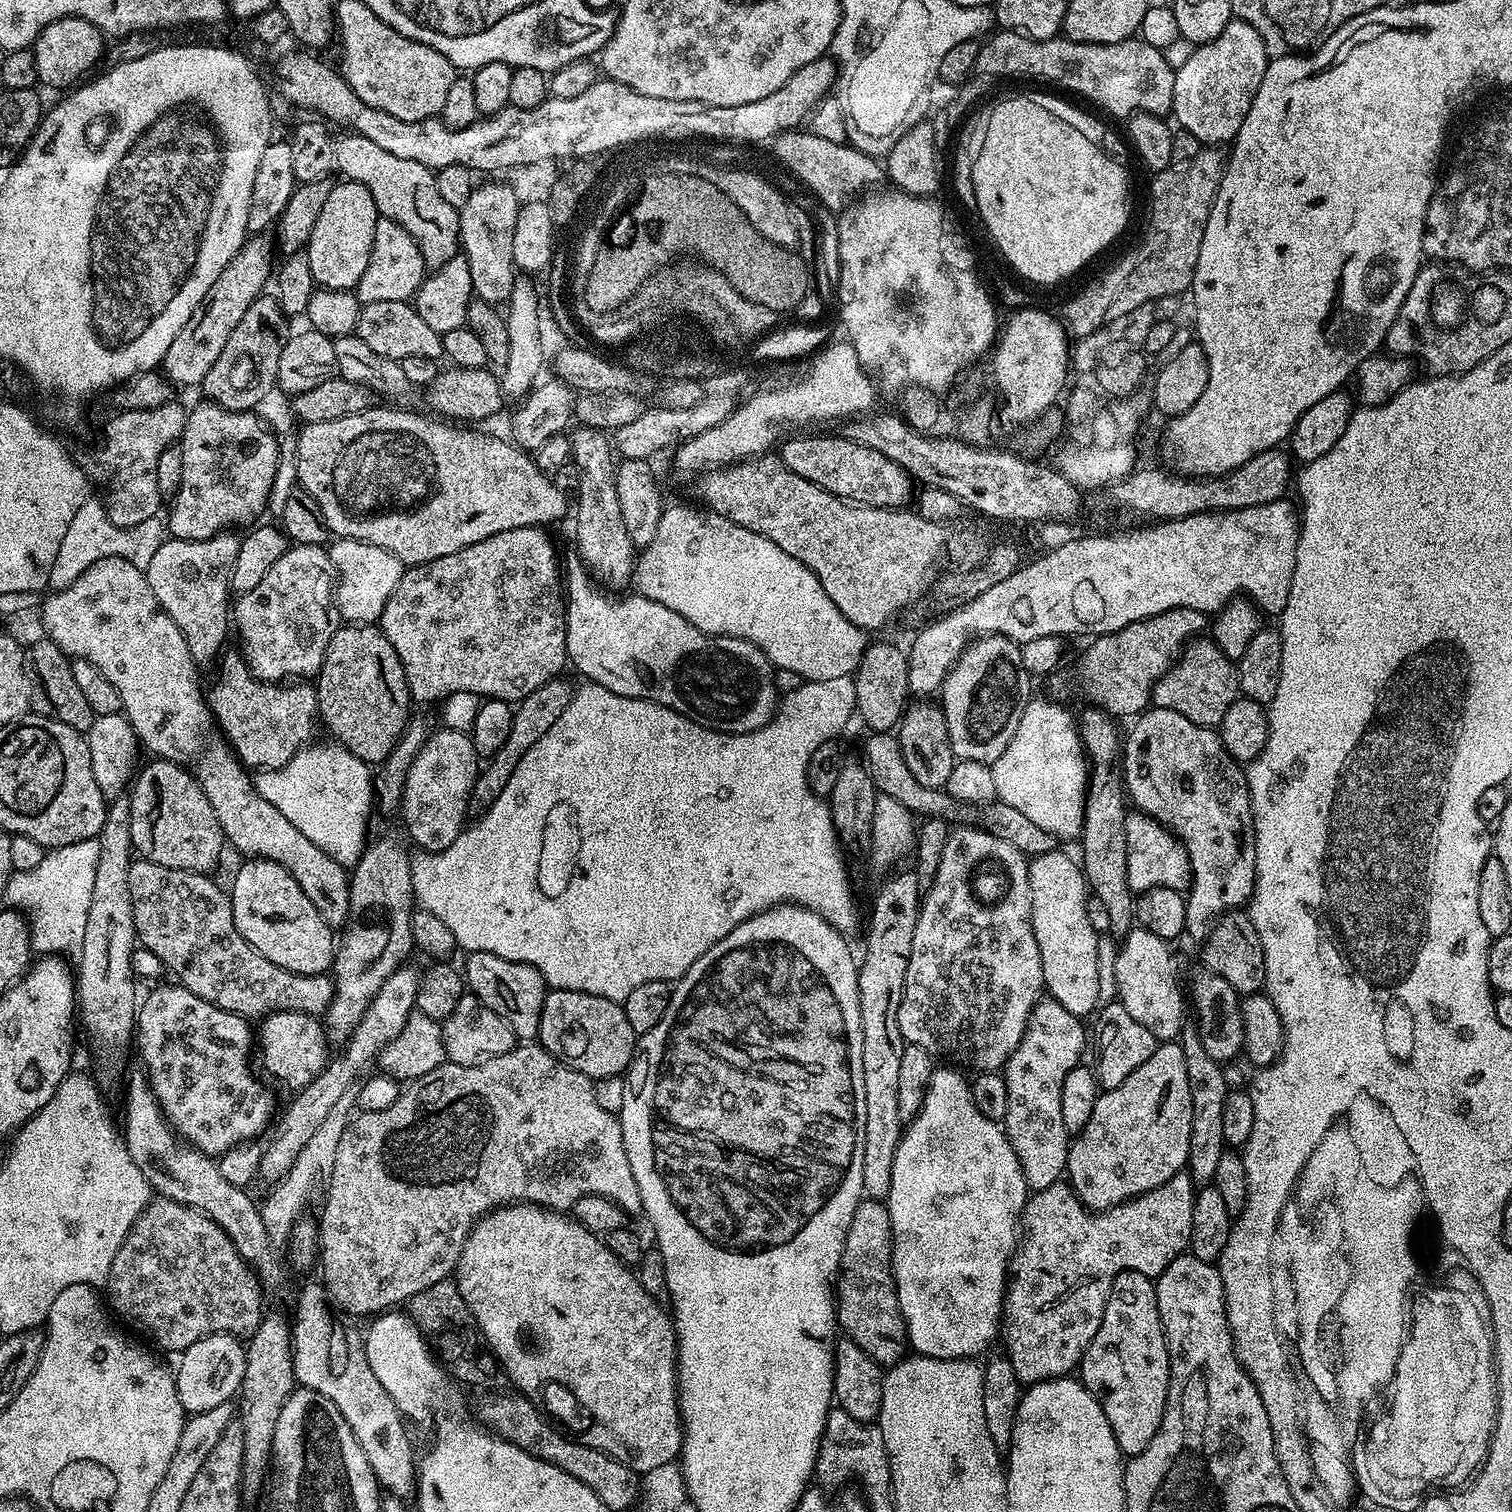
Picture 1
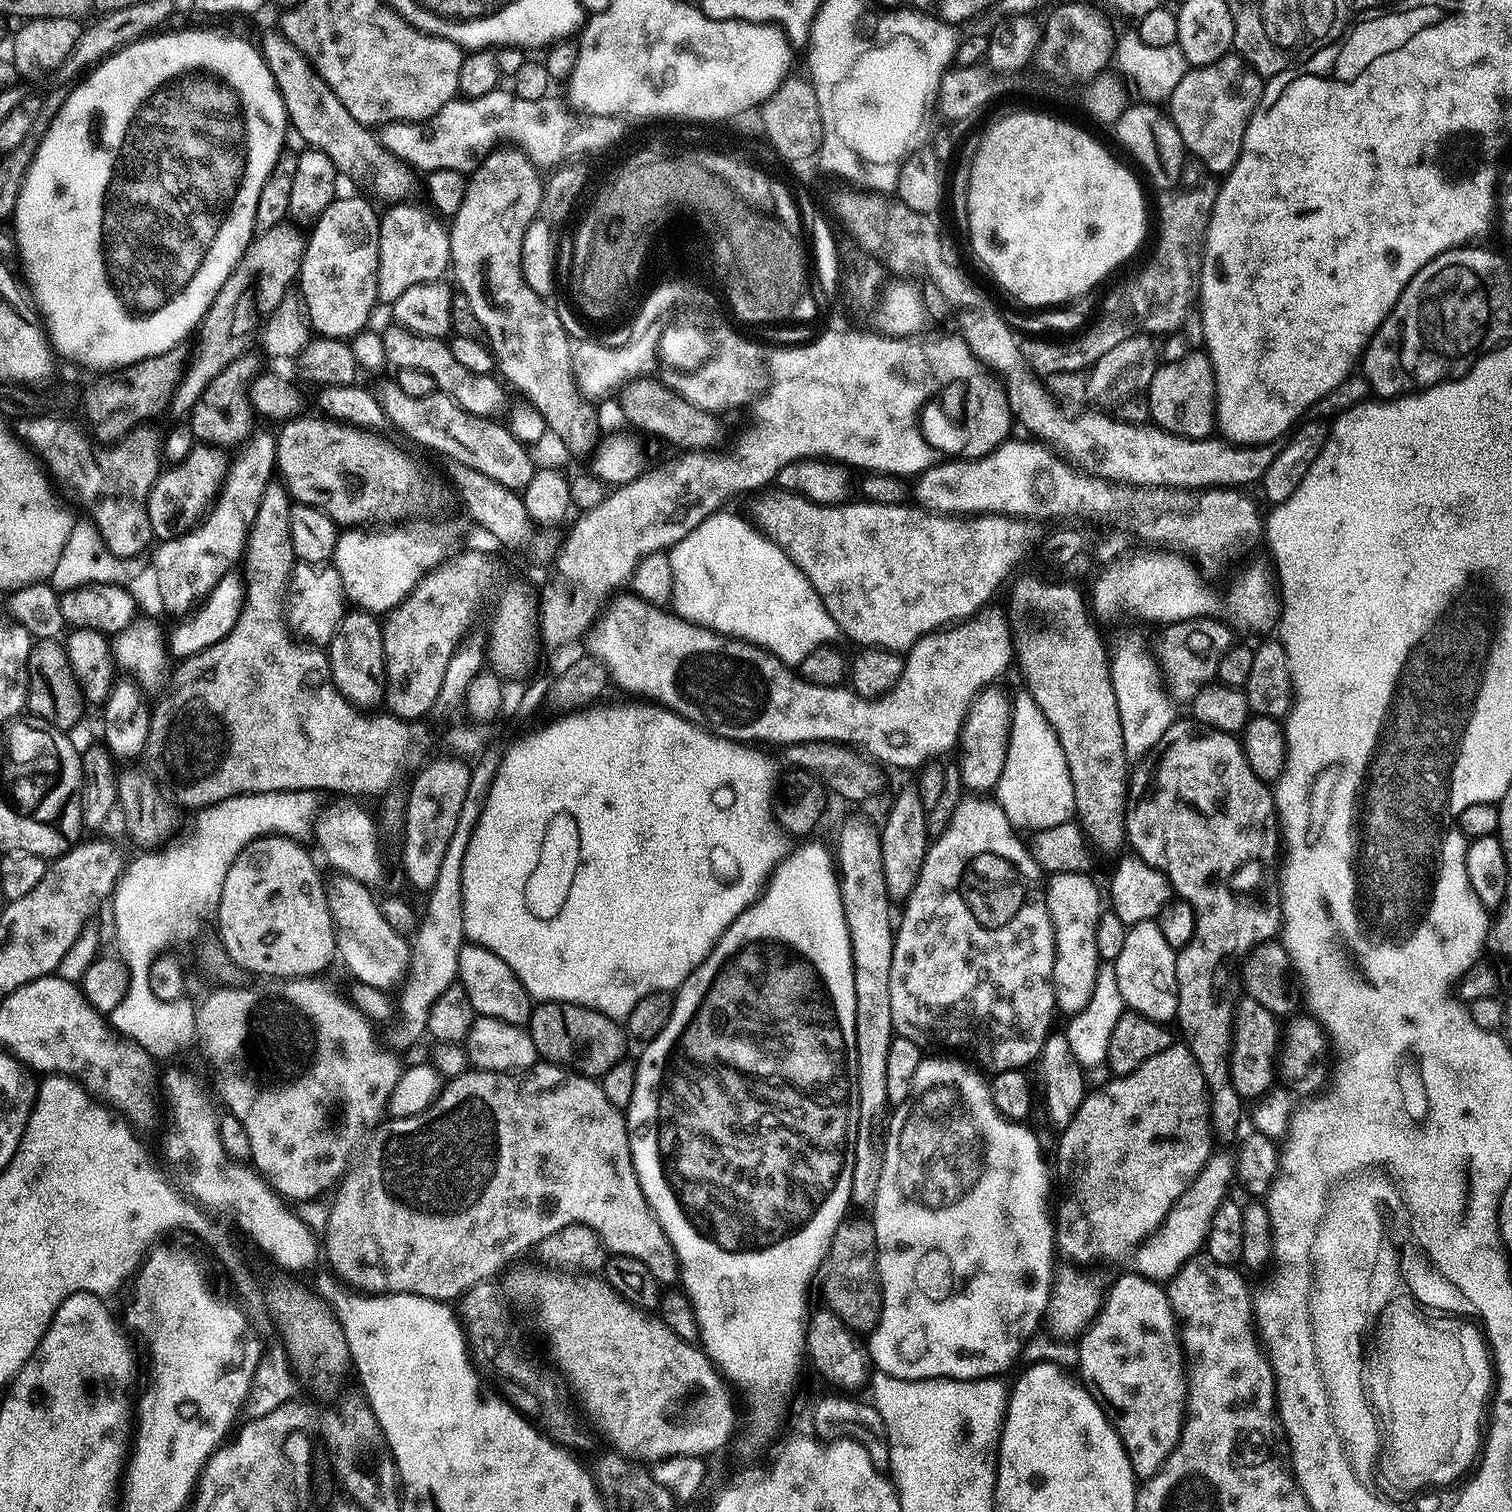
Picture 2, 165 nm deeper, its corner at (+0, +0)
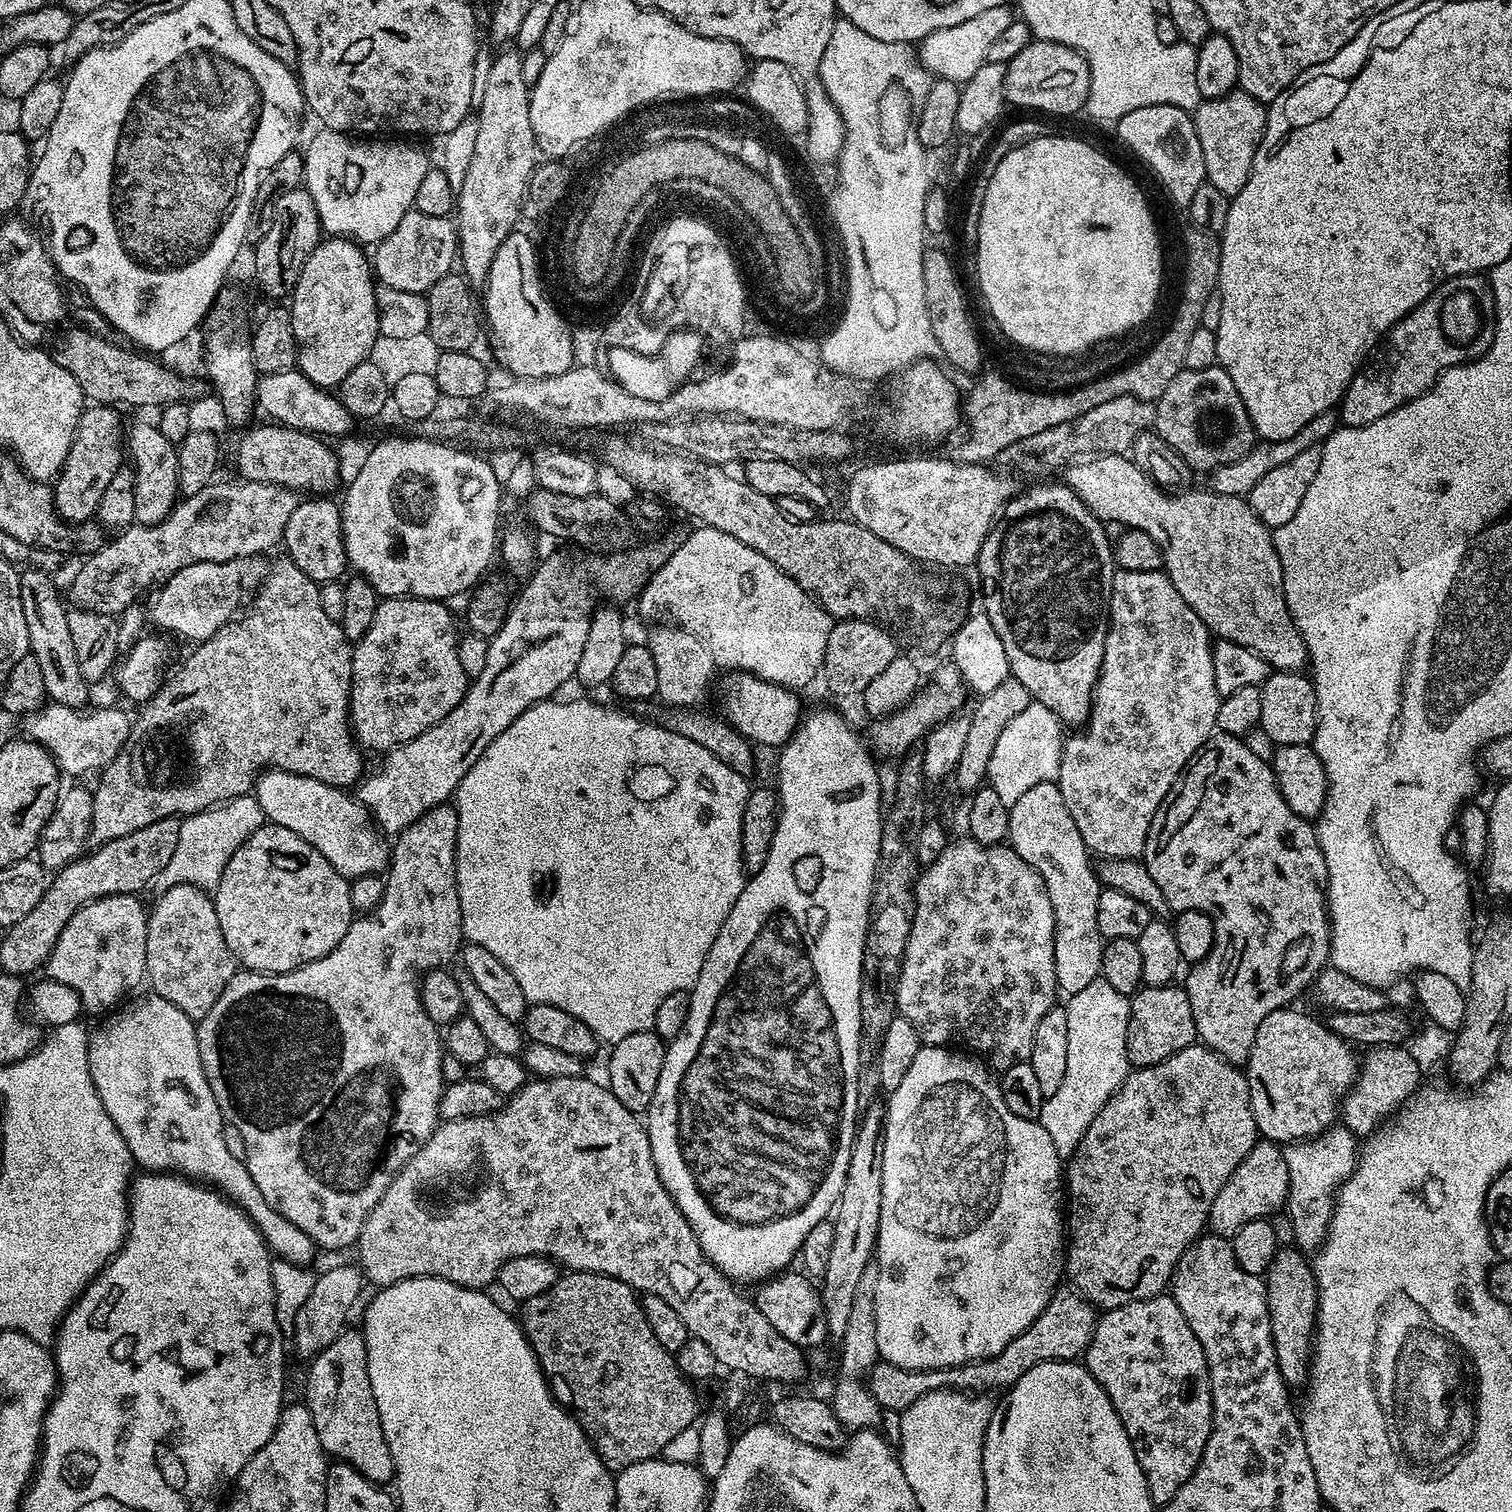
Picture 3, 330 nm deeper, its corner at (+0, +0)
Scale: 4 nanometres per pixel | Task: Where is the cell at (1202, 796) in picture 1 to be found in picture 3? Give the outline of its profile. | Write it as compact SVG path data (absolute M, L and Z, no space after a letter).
M1217 731L1196 753L1192 763L1183 773L1174 794L1169 795L1164 805L1154 814L1150 822L1142 861L1146 870L1150 872L1150 876L1162 890L1162 897L1166 898L1173 913L1198 910L1205 912L1214 922L1214 946L1210 954L1206 954L1206 958L1202 958L1197 964L1187 969L1188 981L1183 981L1182 987L1188 991L1190 1010L1194 1010L1194 1026L1199 1043L1219 1054L1223 1060L1229 1060L1231 1064L1247 1065L1248 1055L1254 1046L1254 1034L1258 1034L1258 1026L1262 1026L1262 1018L1266 1018L1266 1014L1274 1014L1274 1010L1296 1002L1292 1000L1298 999L1303 992L1305 995L1305 985L1303 988L1300 983L1303 980L1305 982L1315 980L1320 969L1325 967L1330 960L1332 929L1326 907L1328 871L1326 858L1322 854L1316 837L1315 827L1305 822L1302 817L1296 816L1294 810L1290 810L1290 806L1286 806L1286 798L1282 798L1278 790L1269 761L1258 758L1258 754L1254 754L1254 750L1250 750L1250 746L1241 737L1228 736L1225 732Z

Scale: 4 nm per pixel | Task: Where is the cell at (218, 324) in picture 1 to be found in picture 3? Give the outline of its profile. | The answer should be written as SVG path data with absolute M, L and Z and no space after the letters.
M112 406L85 407L74 430L72 452L66 454L64 467L54 480L56 513L69 525L83 524L95 517L106 485L114 479L114 474L118 474L118 470L125 463L126 452L122 447L120 416L116 411Z

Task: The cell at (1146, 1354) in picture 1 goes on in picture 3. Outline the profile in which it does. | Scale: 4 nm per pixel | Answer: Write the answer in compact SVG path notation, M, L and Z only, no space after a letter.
M1161 1294L1154 1298L1130 1302L1126 1306L1107 1309L1097 1319L1096 1329L1090 1338L1088 1349L1084 1352L1082 1360L1088 1372L1106 1390L1106 1394L1118 1414L1118 1418L1122 1418L1122 1426L1126 1426L1126 1434L1130 1438L1130 1442L1134 1446L1134 1454L1138 1458L1138 1466L1142 1466L1142 1474L1146 1474L1146 1486L1150 1490L1150 1498L1153 1504L1159 1506L1170 1502L1170 1498L1174 1498L1174 1494L1178 1494L1178 1490L1188 1481L1190 1474L1194 1474L1212 1429L1212 1387L1208 1377L1208 1363L1198 1338L1194 1338L1194 1330L1190 1330L1190 1322L1186 1322L1182 1310L1178 1310L1175 1300L1168 1294Z

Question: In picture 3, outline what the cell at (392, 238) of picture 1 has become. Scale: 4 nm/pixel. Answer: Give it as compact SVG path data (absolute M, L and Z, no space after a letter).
M413 210L402 218L402 222L398 222L398 226L394 226L394 230L385 240L381 240L379 244L375 245L370 263L374 269L375 279L383 287L424 294L434 286L434 282L438 282L453 271L452 263L455 265L457 260L457 227L455 223L447 216L434 218L434 214L422 214Z

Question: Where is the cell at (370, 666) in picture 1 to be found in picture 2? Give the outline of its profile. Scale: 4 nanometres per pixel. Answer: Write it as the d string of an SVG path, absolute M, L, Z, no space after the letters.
M348 610L336 627L336 635L326 646L328 665L332 670L332 681L336 689L352 704L361 709L371 709L371 704L381 703L384 700L384 685L381 677L384 675L384 630L381 621L373 613L363 610Z

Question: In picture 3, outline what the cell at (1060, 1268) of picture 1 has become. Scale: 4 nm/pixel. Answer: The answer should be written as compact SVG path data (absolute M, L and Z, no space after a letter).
M1263 1138L1257 1139L1255 1146L1242 1158L1238 1170L1230 1174L1226 1186L1218 1190L1214 1206L1210 1206L1207 1227L1217 1236L1231 1238L1242 1230L1246 1222L1263 1220L1271 1217L1285 1207L1288 1202L1288 1175L1286 1158L1283 1157L1281 1145Z

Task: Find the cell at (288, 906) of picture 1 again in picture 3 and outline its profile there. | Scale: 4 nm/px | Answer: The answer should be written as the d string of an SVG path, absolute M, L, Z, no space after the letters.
M266 822L234 850L220 882L214 889L214 903L226 946L249 972L292 972L334 950L352 925L349 881L334 870L310 844L284 826Z

